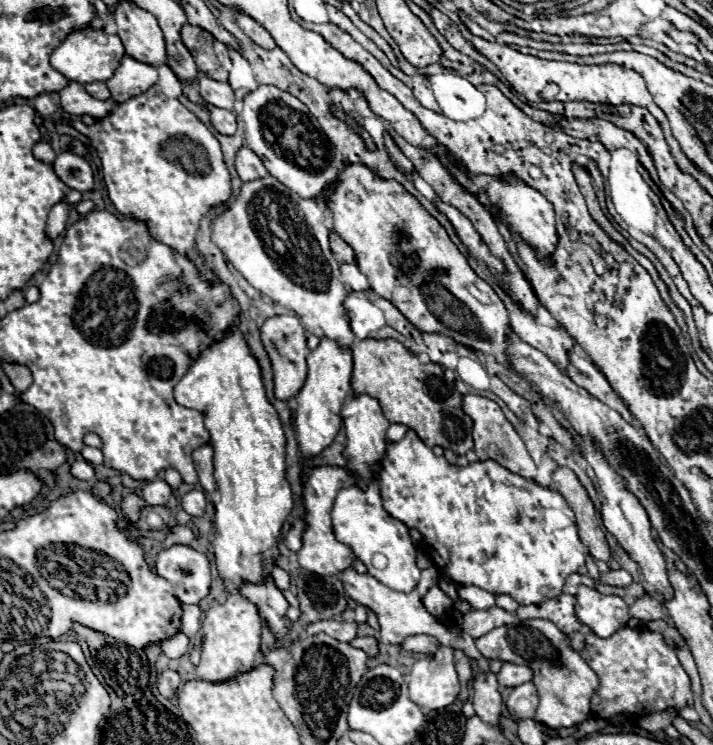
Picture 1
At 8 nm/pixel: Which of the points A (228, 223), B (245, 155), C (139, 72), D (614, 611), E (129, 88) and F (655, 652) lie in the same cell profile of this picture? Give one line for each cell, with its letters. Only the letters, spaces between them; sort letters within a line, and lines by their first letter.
A
B
C E
D
F

